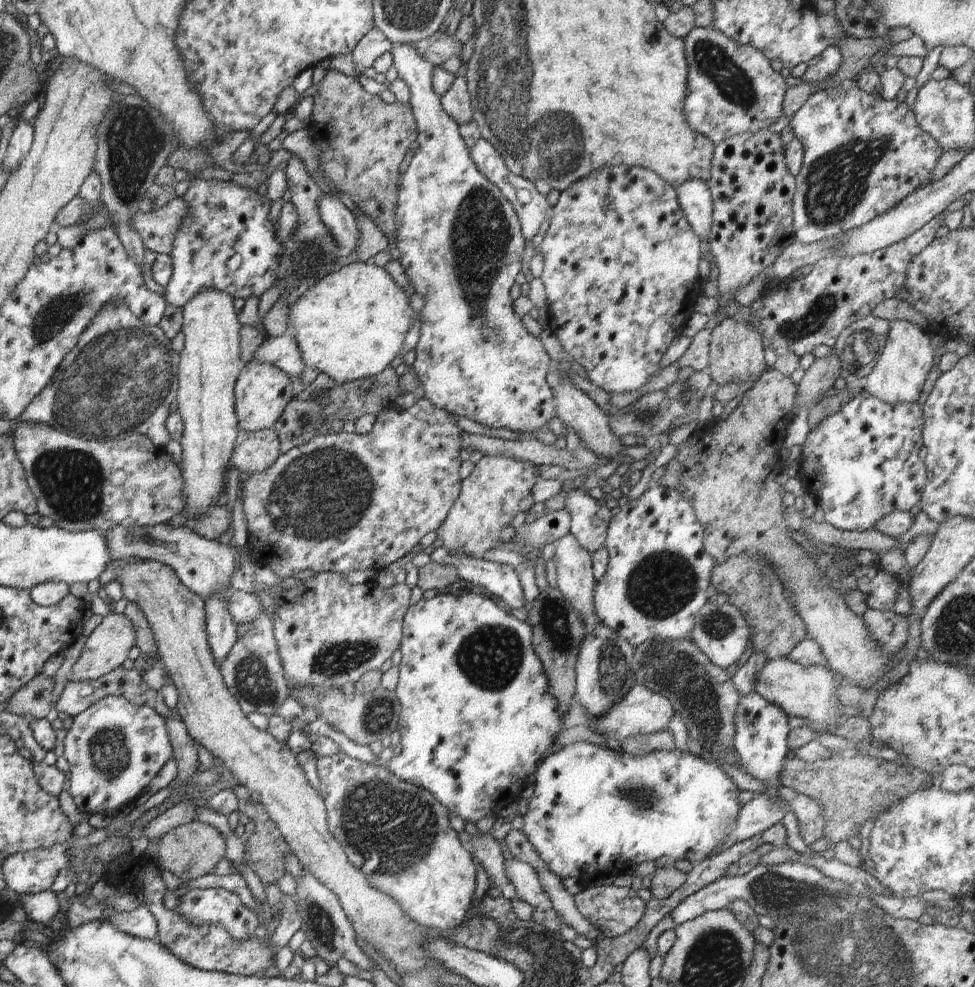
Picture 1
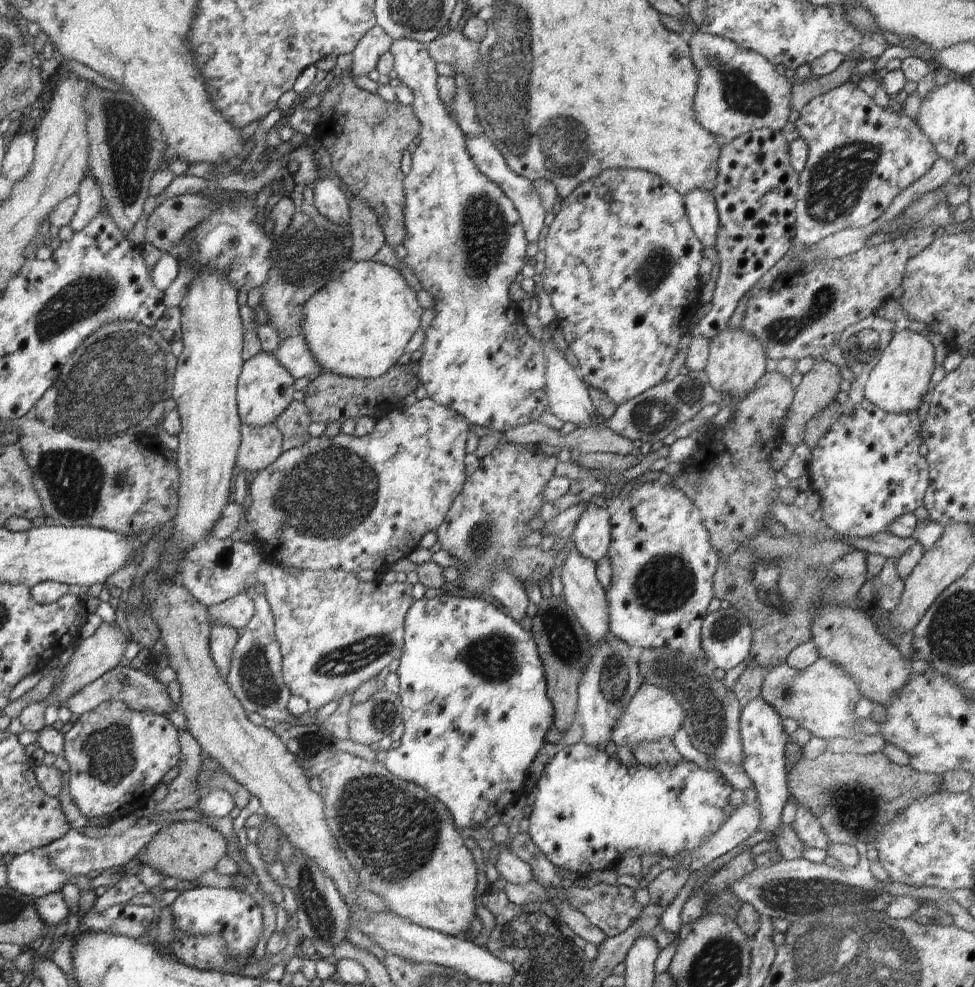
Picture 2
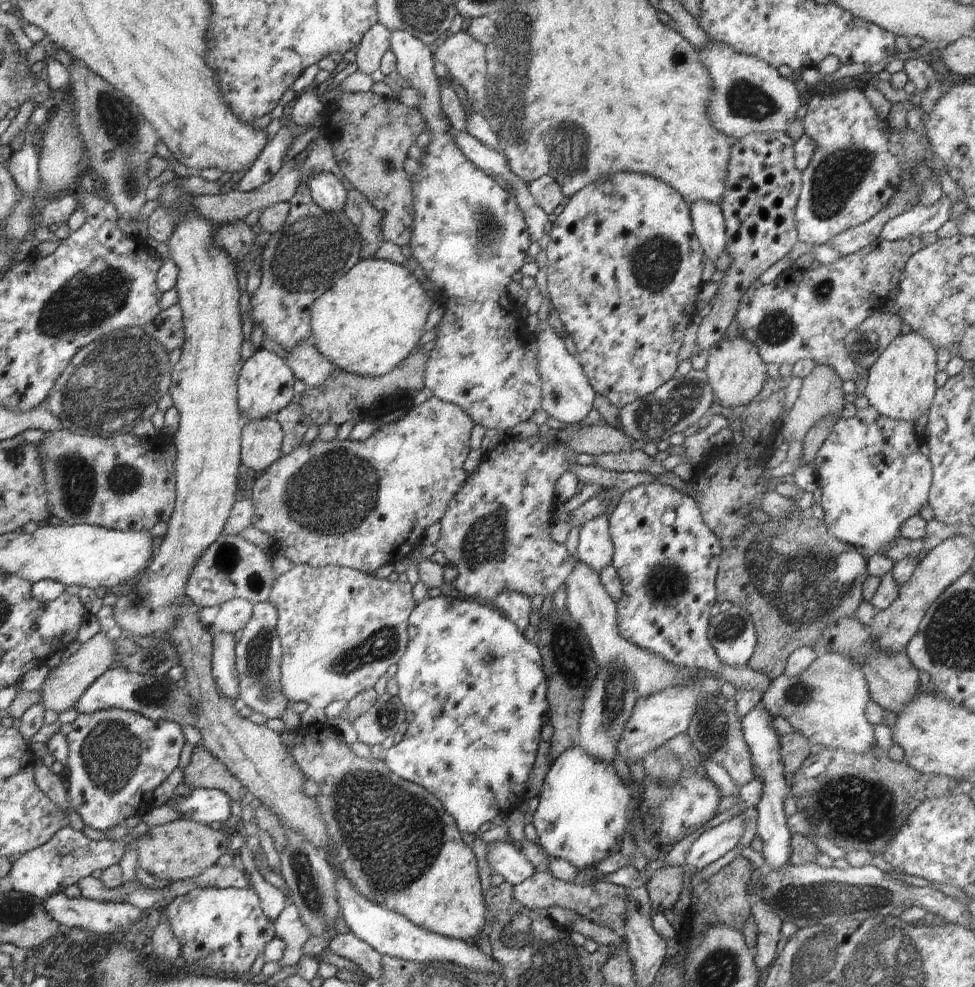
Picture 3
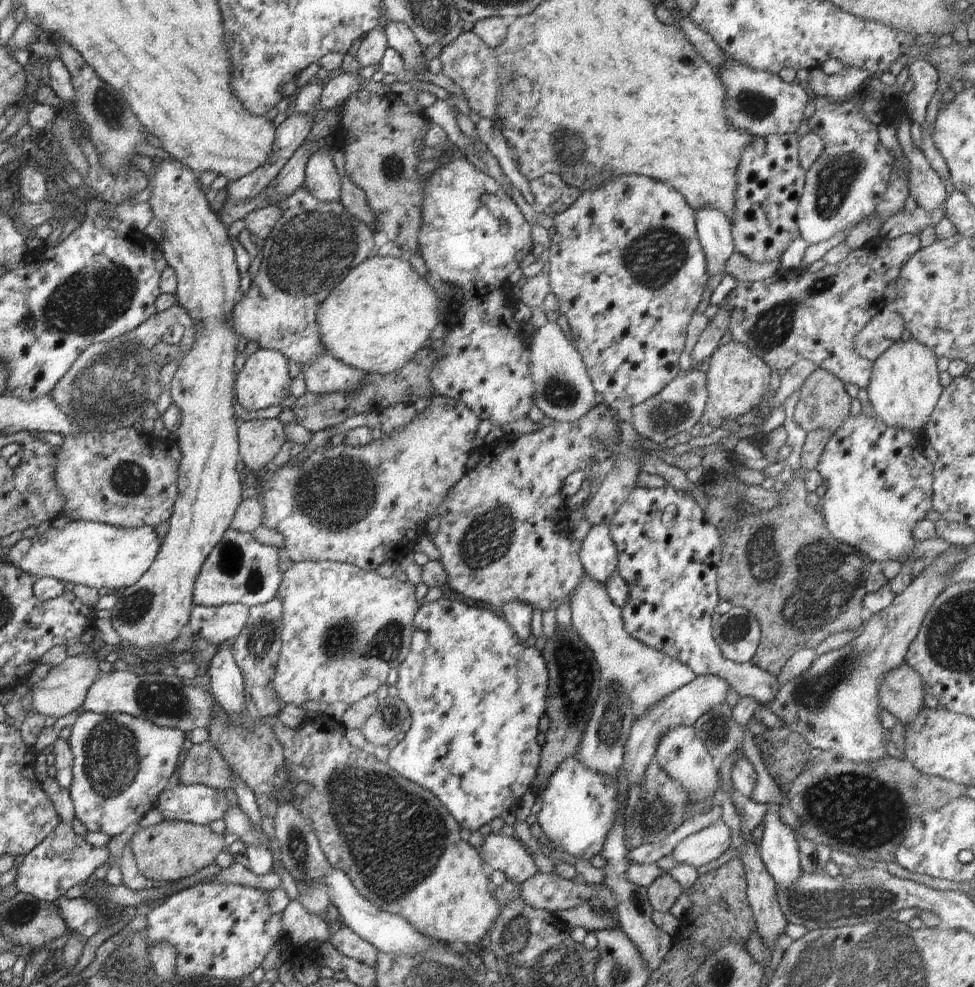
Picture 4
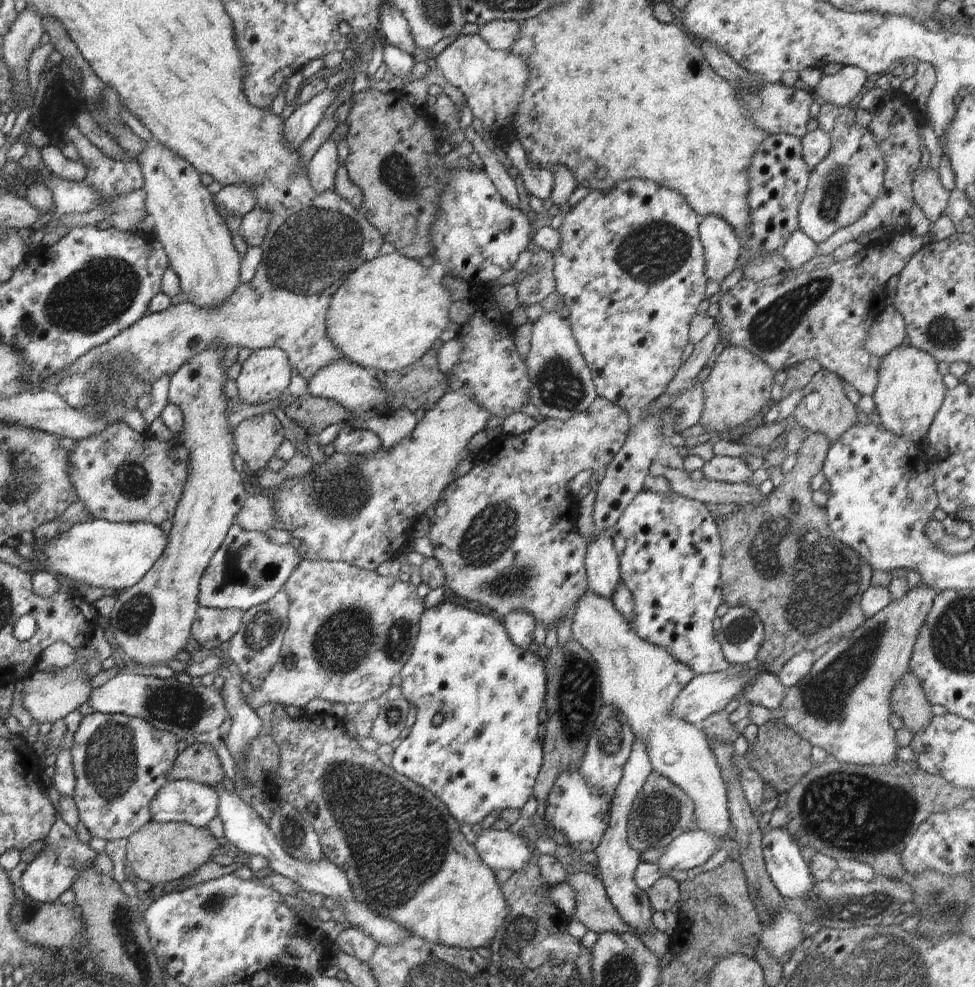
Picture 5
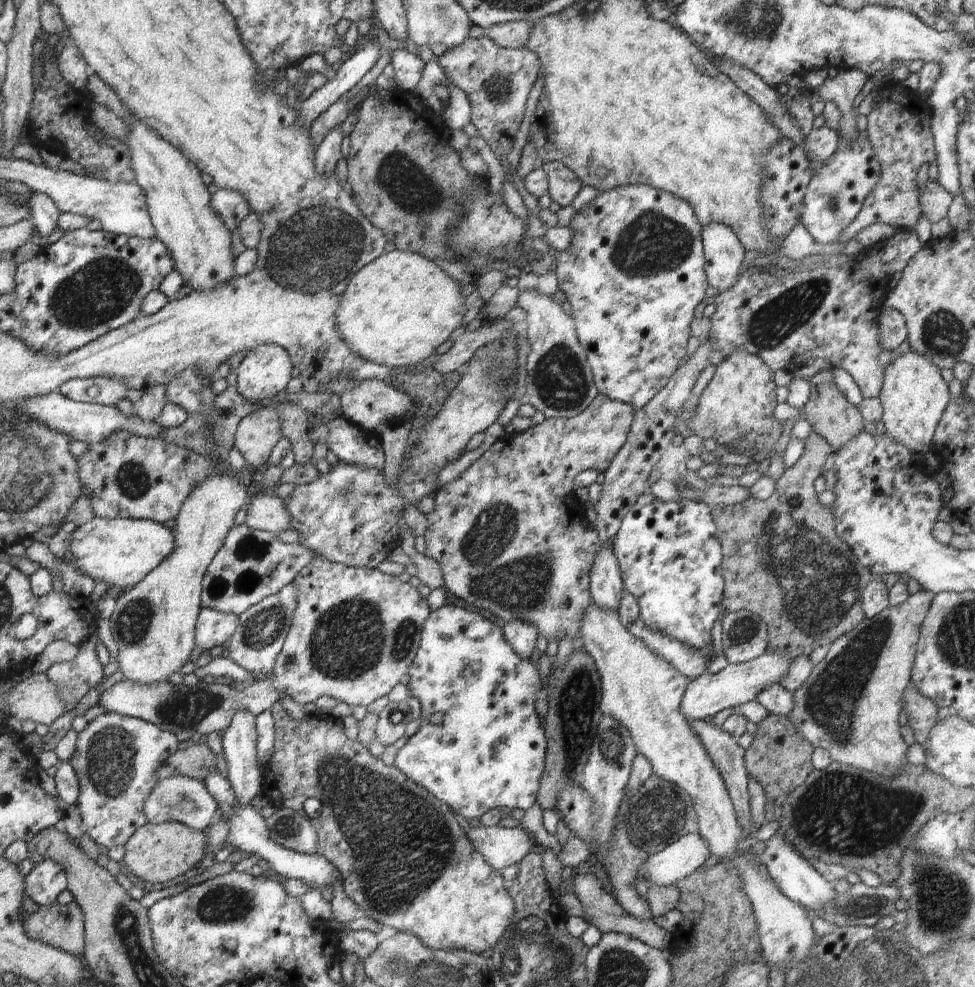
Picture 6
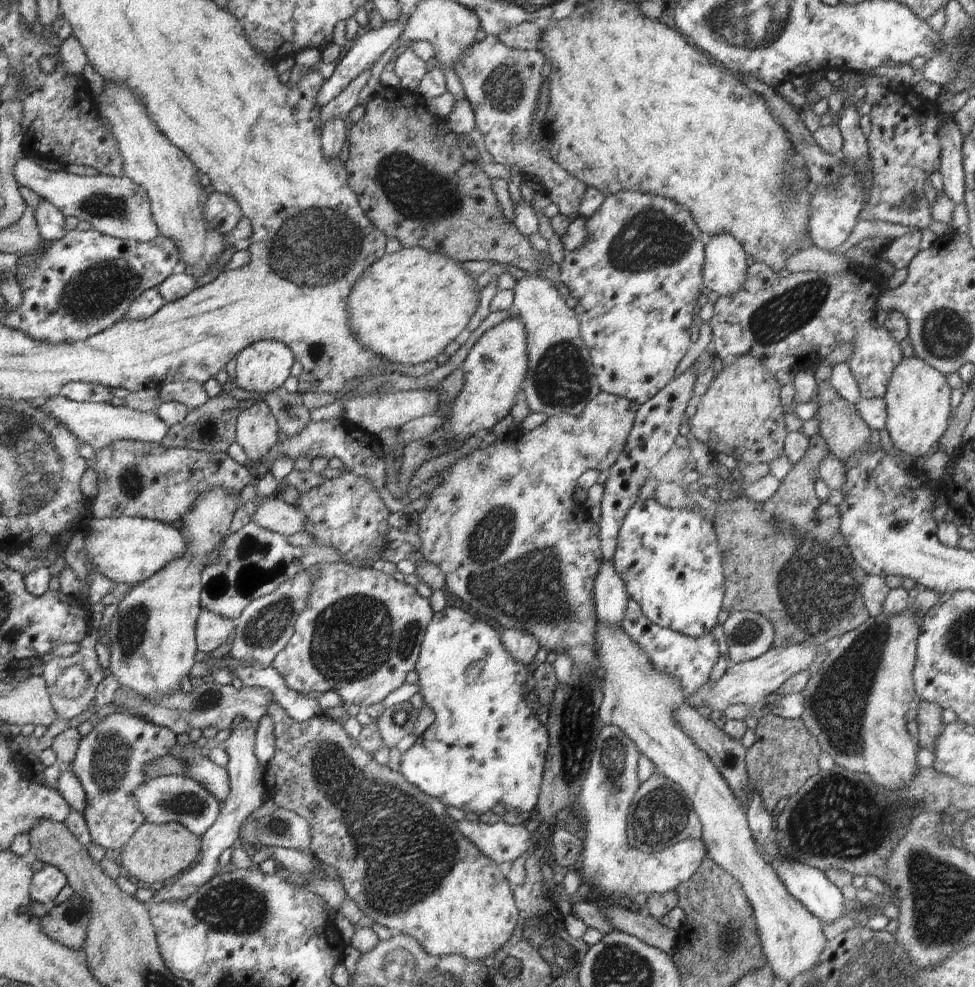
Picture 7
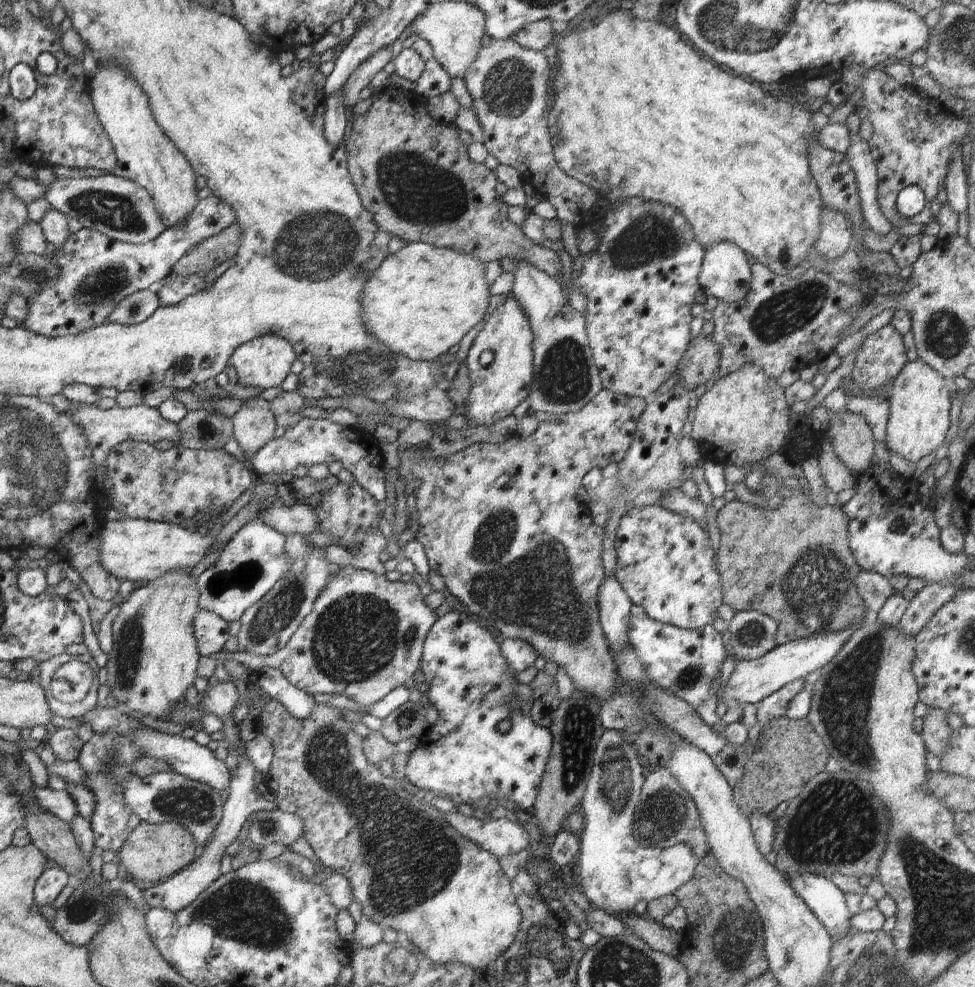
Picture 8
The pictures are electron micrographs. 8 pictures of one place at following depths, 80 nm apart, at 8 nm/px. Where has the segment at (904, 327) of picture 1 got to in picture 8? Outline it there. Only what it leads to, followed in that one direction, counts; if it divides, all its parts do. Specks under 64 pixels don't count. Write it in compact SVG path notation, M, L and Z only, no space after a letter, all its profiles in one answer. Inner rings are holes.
M919 358L904 364L892 381L892 390L887 396L889 417L885 440L888 448L908 462L916 462L942 446L950 428L952 392L950 381Z

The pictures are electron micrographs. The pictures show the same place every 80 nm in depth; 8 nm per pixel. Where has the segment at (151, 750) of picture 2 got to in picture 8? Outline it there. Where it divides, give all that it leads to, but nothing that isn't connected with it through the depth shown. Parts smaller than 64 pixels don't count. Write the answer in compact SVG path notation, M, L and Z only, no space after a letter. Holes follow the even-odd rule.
M94 733L88 742L83 743L77 761L87 774L87 789L93 794L95 807L89 818L95 846L102 850L118 853L128 835L142 821L125 803L121 785L133 774L132 765L143 756L135 740L120 733Z

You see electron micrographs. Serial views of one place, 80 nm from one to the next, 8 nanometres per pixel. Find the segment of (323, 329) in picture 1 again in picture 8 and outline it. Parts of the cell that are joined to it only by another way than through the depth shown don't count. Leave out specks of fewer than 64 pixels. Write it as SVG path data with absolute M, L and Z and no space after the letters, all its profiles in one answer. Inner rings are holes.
M408 243L396 253L390 253L368 278L360 296L363 308L363 325L391 352L411 361L436 361L451 346L458 344L464 335L487 317L491 294L484 280L485 267L476 257L454 249L435 247L428 243Z

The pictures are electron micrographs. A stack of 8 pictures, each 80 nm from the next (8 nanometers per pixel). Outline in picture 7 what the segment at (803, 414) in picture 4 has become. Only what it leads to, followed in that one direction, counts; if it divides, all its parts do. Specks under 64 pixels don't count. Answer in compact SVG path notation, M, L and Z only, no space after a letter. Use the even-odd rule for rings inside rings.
M820 362L818 368L816 368L816 372L814 372L817 384L814 401L818 403L814 417L820 420L819 434L825 440L828 450L844 462L848 457L863 451L870 445L868 438L871 428L862 420L857 408L847 400L844 400L834 390L830 380L832 367L832 365Z

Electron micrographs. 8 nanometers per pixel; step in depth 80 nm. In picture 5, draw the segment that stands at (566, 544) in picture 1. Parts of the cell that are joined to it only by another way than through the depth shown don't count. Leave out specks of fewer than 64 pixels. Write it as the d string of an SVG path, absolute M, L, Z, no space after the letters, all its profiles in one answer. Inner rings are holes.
M590 589L586 590L584 596L578 600L571 624L573 640L576 640L596 662L603 704L614 706L616 710L620 710L620 714L624 714L624 720L628 722L632 734L636 739L644 742L653 771L668 778L670 782L684 790L684 793L692 800L697 829L714 834L716 838L720 838L725 843L724 846L732 844L729 841L732 818L730 818L728 807L727 789L720 768L716 764L716 758L702 730L678 718L676 714L672 716L672 704L676 702L676 696L684 690L690 680L694 679L695 673L688 666L669 656L662 648L636 636L611 600L594 594Z

